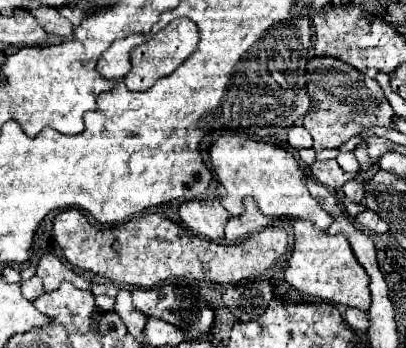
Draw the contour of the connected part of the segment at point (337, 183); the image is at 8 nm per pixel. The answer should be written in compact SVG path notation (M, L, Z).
M337 160L315 162L315 164L311 166L311 174L313 174L313 178L317 178L321 184L325 184L325 186L331 188L331 190L341 190L345 182L349 182L349 180L355 178L355 174L345 172L345 170L337 164Z

